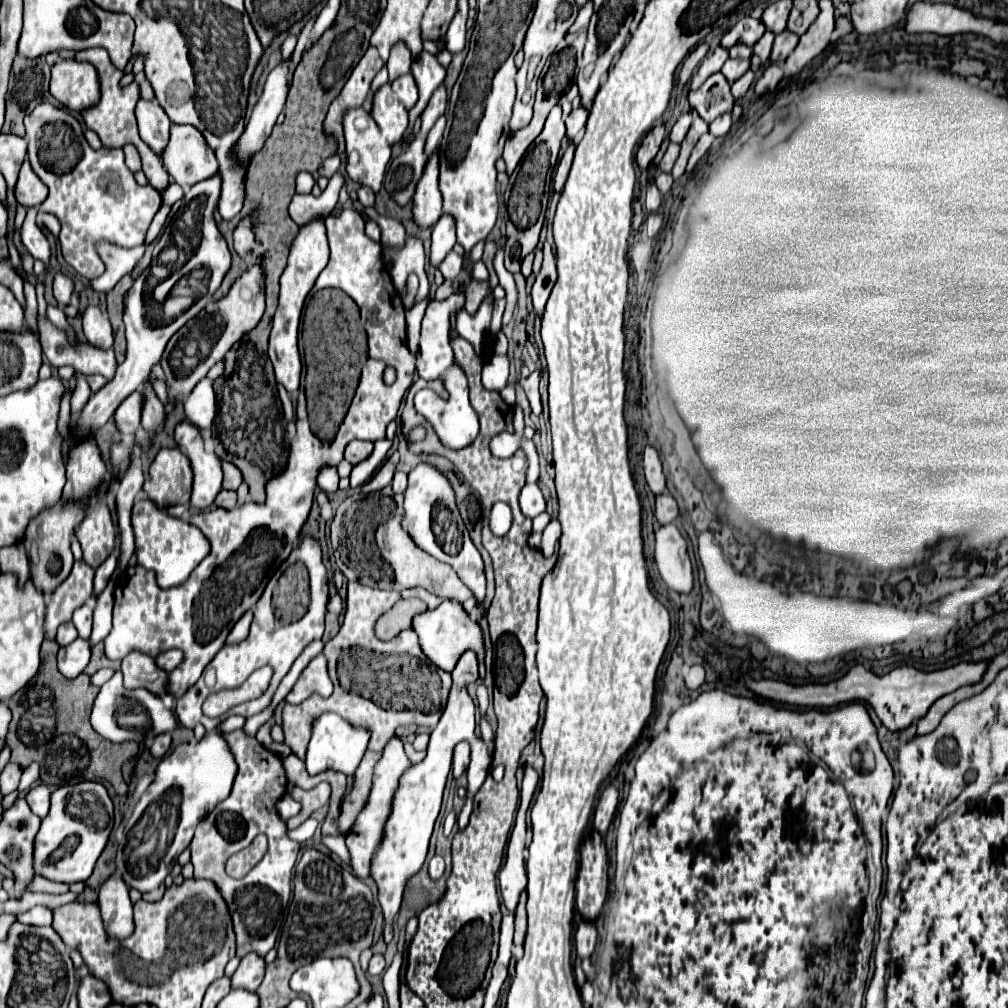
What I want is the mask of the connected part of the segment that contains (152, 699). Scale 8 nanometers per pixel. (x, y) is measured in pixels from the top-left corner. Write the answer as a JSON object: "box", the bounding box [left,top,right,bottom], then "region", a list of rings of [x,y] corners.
{"box":[92,673,176,743],"region":[[[116,673],[108,683],[102,685],[94,707],[92,707],[92,727],[98,735],[112,743],[124,743],[124,741],[144,741],[150,733],[150,739],[154,739],[160,733],[174,731],[176,729],[176,717],[174,713],[162,703],[162,699],[146,689],[134,689],[128,691],[122,687],[122,673]]]}

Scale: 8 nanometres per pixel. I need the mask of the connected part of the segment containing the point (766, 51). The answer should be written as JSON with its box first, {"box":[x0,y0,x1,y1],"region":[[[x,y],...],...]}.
{"box":[750,31,774,71],"region":[[[766,31],[766,35],[754,45],[754,51],[752,51],[752,67],[750,67],[752,71],[758,71],[770,59],[772,43],[774,43],[774,33],[772,31]]]}

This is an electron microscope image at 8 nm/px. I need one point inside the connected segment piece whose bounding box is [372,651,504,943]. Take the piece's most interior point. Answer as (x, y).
(417, 802)

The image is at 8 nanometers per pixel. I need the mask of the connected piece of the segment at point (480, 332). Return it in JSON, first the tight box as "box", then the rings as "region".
{"box":[456,299,494,357],"region":[[[485,299],[474,315],[468,311],[460,311],[456,315],[456,331],[460,337],[472,343],[478,357],[484,355],[484,331],[490,329],[494,299]]]}

